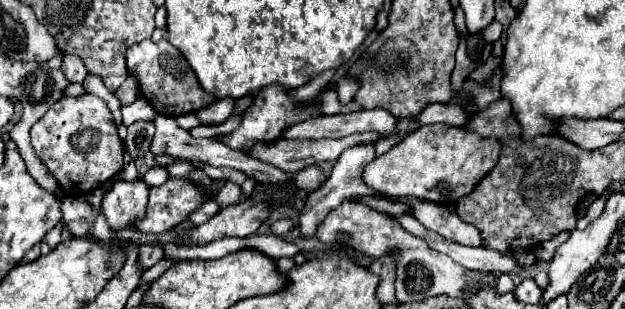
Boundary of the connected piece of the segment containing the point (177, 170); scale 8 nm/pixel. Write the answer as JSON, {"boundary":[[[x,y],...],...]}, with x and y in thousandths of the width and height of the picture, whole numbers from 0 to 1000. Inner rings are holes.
{"boundary":[[[278,515],[275,528],[269,528],[266,534],[266,547],[269,547],[269,560],[272,560],[272,573],[294,573],[298,560],[304,560],[307,547],[314,547],[304,521],[291,521],[291,515]]]}

